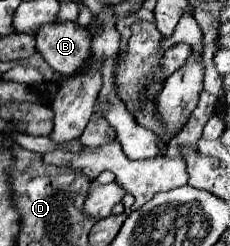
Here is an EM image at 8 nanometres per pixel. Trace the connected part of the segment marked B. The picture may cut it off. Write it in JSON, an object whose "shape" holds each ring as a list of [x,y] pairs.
{"shape":[[[75,23],[41,25],[35,41],[43,59],[61,75],[77,75],[89,65],[89,31]]]}

